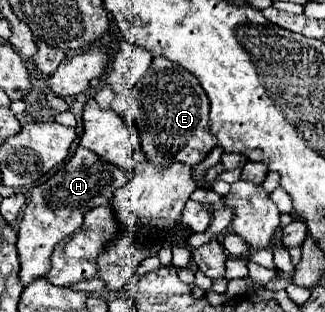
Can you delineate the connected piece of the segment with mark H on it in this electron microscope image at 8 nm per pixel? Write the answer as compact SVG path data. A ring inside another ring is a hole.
M78 147L74 157L58 173L54 173L48 181L32 187L30 201L24 207L16 243L20 255L18 277L24 287L50 271L50 255L54 251L54 245L66 235L78 231L84 213L94 207L108 205L114 197L114 191L120 189L128 179L130 173L122 171L120 167L110 167L110 163L102 163L102 159L98 159L98 155L94 155L92 151L84 151L82 147Z

